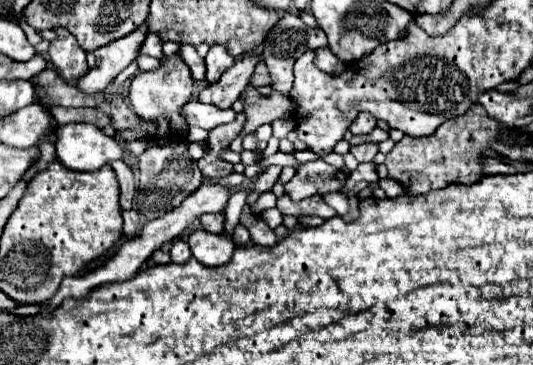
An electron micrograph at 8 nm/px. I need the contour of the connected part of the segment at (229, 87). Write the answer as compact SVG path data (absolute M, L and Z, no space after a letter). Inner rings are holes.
M246 55L244 59L236 61L226 73L220 77L220 81L210 83L198 93L198 101L216 105L218 109L228 109L232 103L240 97L240 93L248 87L248 79L254 71L254 65L260 59L256 55Z

